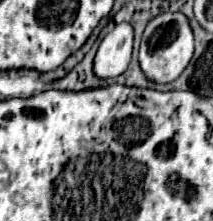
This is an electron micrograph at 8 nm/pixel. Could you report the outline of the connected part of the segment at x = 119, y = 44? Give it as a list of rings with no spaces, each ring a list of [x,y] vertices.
[[[121,22],[99,44],[93,62],[93,74],[103,80],[121,76],[131,62],[131,50],[133,50],[133,28],[131,24]]]

